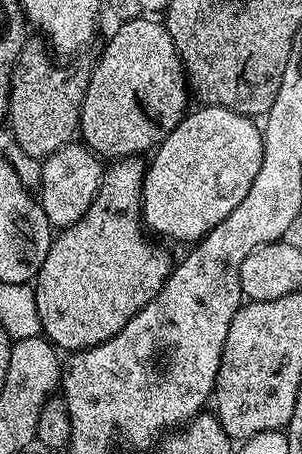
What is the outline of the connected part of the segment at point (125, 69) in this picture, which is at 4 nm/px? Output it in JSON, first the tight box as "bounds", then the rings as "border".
{"bounds":[78,16,188,162],"border":[[[148,16],[126,18],[121,23],[103,46],[94,73],[89,73],[78,123],[81,143],[110,162],[157,149],[188,112],[186,68],[165,23]]]}

